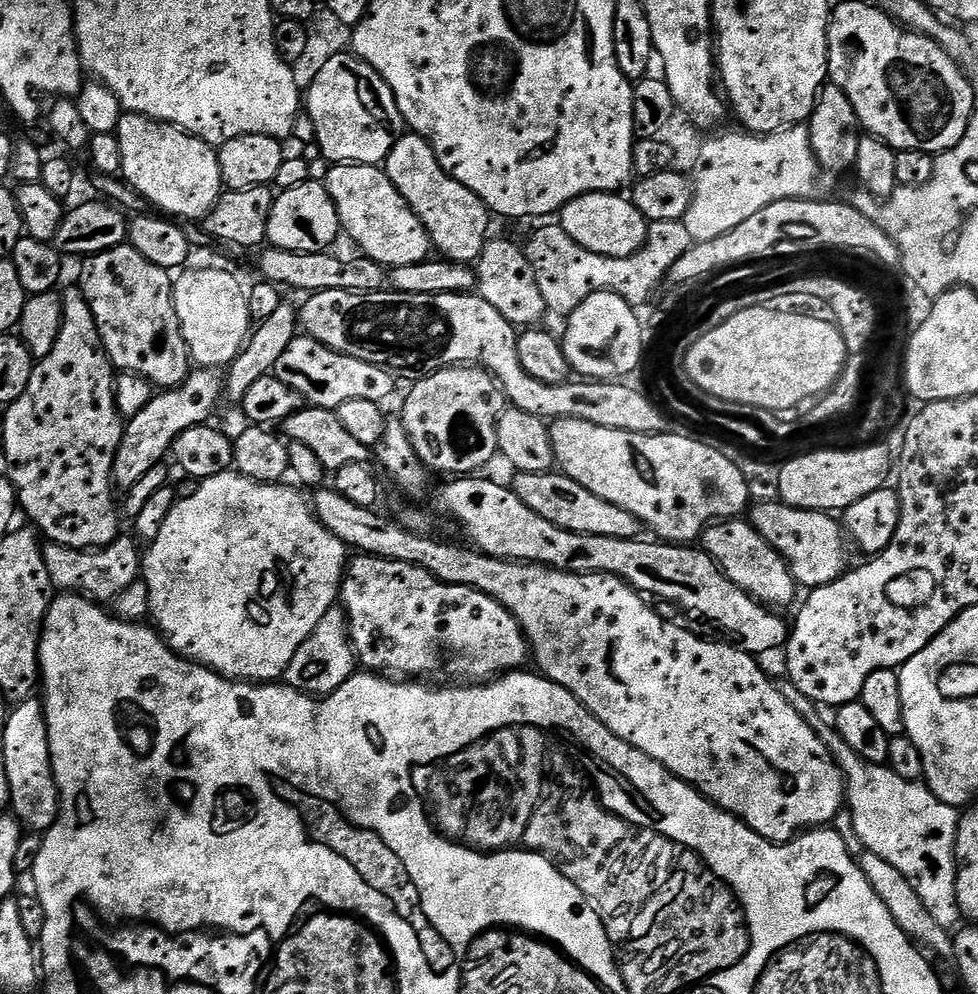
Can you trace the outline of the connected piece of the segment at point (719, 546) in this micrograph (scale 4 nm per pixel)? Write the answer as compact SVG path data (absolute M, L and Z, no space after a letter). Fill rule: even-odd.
M744 518L722 520L708 525L702 537L702 547L712 561L718 565L746 594L769 610L785 610L795 605L798 585L784 555L766 542L753 524Z

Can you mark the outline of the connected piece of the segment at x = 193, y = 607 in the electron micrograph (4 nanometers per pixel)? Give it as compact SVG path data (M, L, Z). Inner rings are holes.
M235 470L201 480L185 500L184 497L177 499L170 514L166 514L166 522L162 522L158 538L151 540L142 556L142 578L148 587L150 616L153 621L156 619L154 624L163 636L164 643L184 659L201 664L204 668L211 668L221 676L237 682L276 682L283 677L284 671L290 666L290 658L298 654L298 646L302 646L302 642L306 642L306 638L314 634L326 610L337 603L340 583L344 581L344 569L350 559L348 545L341 542L326 526L322 526L306 496L304 500L305 493L299 487L287 488L286 485L284 482L259 484Z

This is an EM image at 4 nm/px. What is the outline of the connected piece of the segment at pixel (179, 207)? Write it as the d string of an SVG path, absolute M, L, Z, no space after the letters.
M133 112L121 115L114 135L122 146L122 176L128 187L169 217L184 222L203 221L224 188L220 153L213 145L174 124L163 124Z

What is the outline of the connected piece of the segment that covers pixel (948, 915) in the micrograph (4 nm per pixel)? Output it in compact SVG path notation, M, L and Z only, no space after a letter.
M784 678L779 681L781 694L802 714L802 718L816 731L818 738L830 750L836 764L846 777L846 808L852 811L852 828L863 847L890 862L894 870L906 877L914 886L922 906L930 910L934 922L949 930L961 923L958 894L956 893L956 835L961 813L942 802L929 790L927 783L900 778L889 766L871 764L862 759L847 742L836 733L835 727L823 716L825 713L802 690Z

